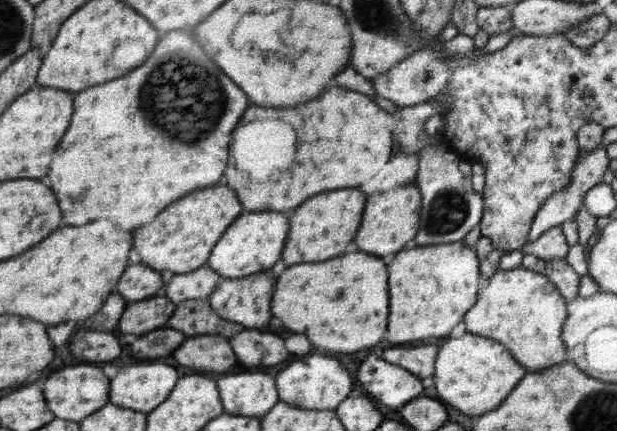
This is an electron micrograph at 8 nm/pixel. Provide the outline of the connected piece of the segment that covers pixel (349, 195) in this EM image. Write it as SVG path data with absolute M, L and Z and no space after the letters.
M358 189L330 191L326 195L316 195L316 199L308 199L308 203L304 203L304 207L298 207L292 217L292 235L288 235L288 247L284 247L282 261L286 265L296 265L338 257L354 241L362 223L364 207L366 195Z

